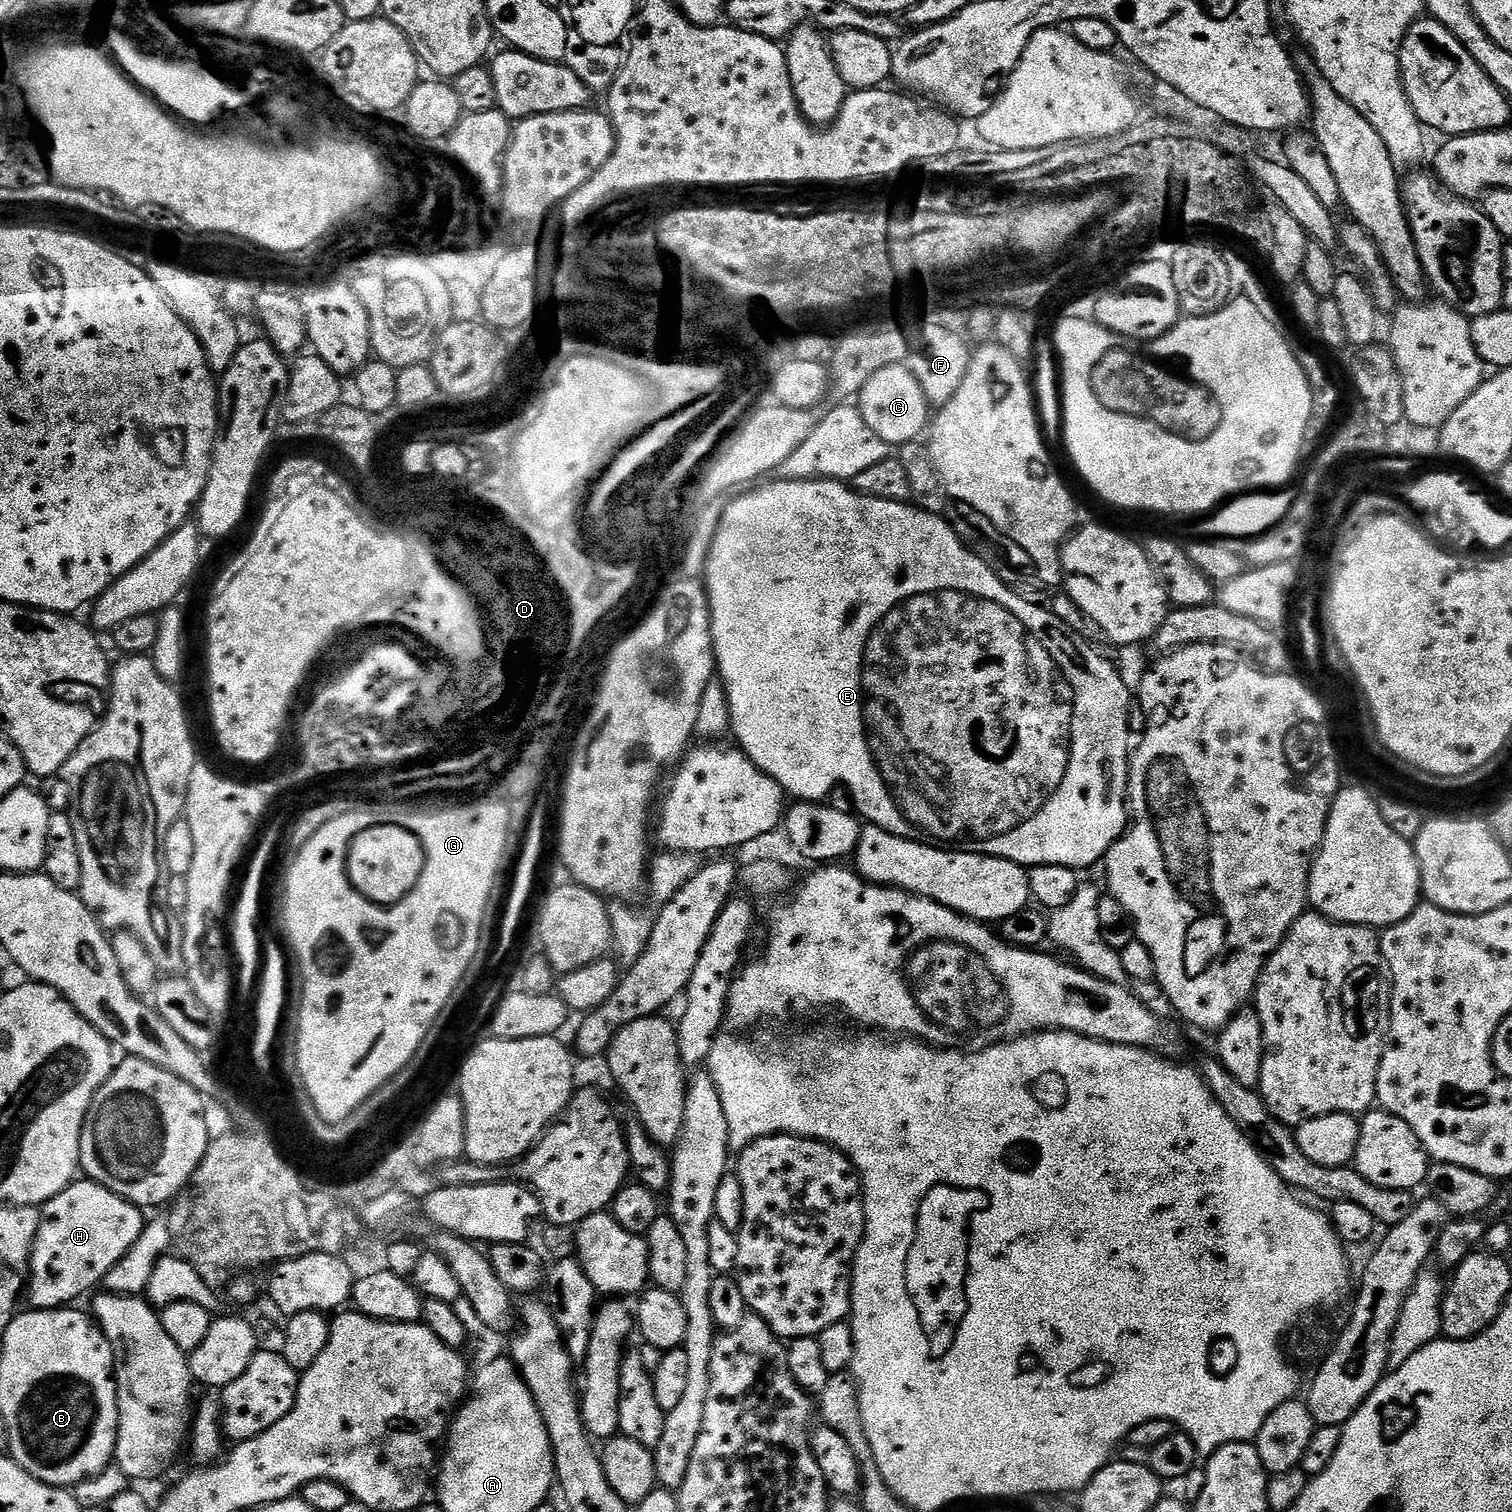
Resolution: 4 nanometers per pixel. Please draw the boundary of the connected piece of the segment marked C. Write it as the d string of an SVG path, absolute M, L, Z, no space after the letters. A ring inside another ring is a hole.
M904 364L886 366L862 386L858 393L858 407L862 418L889 446L908 444L912 440L920 440L930 424L930 405L918 378L914 378L911 367Z

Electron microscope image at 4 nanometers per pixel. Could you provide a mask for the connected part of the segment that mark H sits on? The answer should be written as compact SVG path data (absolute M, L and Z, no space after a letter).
M87 1178L69 1184L62 1194L48 1201L42 1208L42 1219L32 1246L32 1256L26 1265L26 1300L33 1309L62 1308L76 1302L92 1287L103 1285L106 1274L138 1242L146 1223L146 1216L137 1205L114 1194L106 1186L95 1184Z

